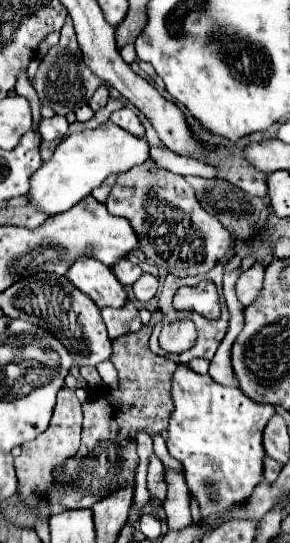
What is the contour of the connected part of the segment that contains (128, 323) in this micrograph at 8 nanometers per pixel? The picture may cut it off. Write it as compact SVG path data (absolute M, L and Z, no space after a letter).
M130 301L122 309L102 309L102 317L108 327L110 339L118 339L128 333L136 333L142 327L138 309Z

